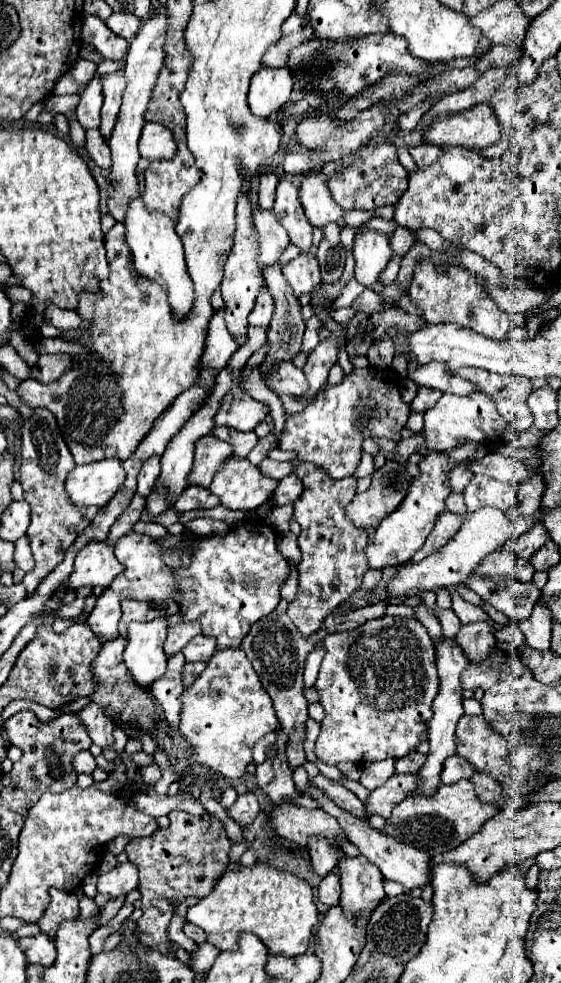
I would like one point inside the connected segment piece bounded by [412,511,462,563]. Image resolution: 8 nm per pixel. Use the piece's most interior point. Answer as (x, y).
(447, 523)

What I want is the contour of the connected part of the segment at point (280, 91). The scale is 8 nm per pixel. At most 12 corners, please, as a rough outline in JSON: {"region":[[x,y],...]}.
{"region":[[262,67],[248,105],[258,117],[278,111],[292,93],[288,67]]}

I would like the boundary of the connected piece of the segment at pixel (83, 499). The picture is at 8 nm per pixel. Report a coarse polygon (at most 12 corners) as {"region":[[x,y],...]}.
{"region":[[120,459],[76,465],[66,491],[76,505],[104,507],[122,487]]}

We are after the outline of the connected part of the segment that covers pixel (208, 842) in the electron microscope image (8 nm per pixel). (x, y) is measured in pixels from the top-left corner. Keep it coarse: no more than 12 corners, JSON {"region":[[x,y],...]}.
{"region":[[170,811],[130,839],[142,917],[118,951],[176,957],[174,909],[206,897],[232,841],[212,813]]}

